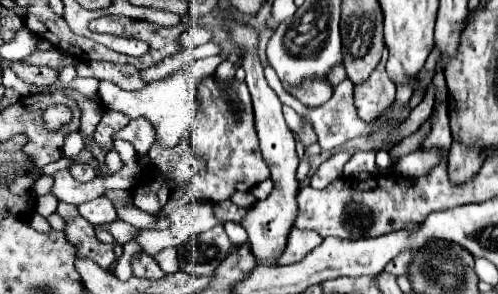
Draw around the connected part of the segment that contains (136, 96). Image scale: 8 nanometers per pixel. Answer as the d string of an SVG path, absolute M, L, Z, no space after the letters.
M175 73L175 75L169 75L161 81L153 81L151 85L147 85L145 89L141 91L127 91L127 89L121 89L119 85L115 85L113 81L109 79L101 79L99 81L99 95L101 95L101 101L107 109L113 109L113 111L121 111L125 115L129 115L131 119L135 117L147 117L155 131L157 131L157 141L161 141L165 147L173 147L177 145L179 137L187 131L187 127L191 125L193 117L195 117L195 103L193 103L193 97L191 97L191 91L193 91L193 85L189 85L183 77L183 73Z

